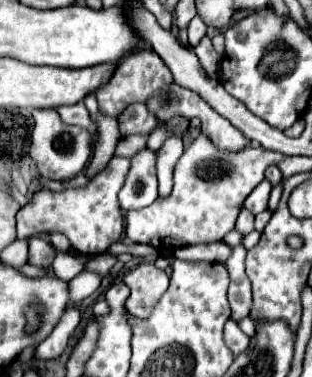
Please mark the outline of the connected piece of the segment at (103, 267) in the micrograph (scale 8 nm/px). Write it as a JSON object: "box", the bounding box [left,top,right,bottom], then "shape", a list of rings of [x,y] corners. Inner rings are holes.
{"box":[85,253,117,277],"shape":[[[109,253],[97,255],[97,257],[93,257],[93,259],[85,265],[85,271],[93,271],[93,273],[105,277],[105,275],[109,273],[109,269],[111,269],[115,263],[117,263],[117,259],[115,259],[113,255],[109,255]]]}

